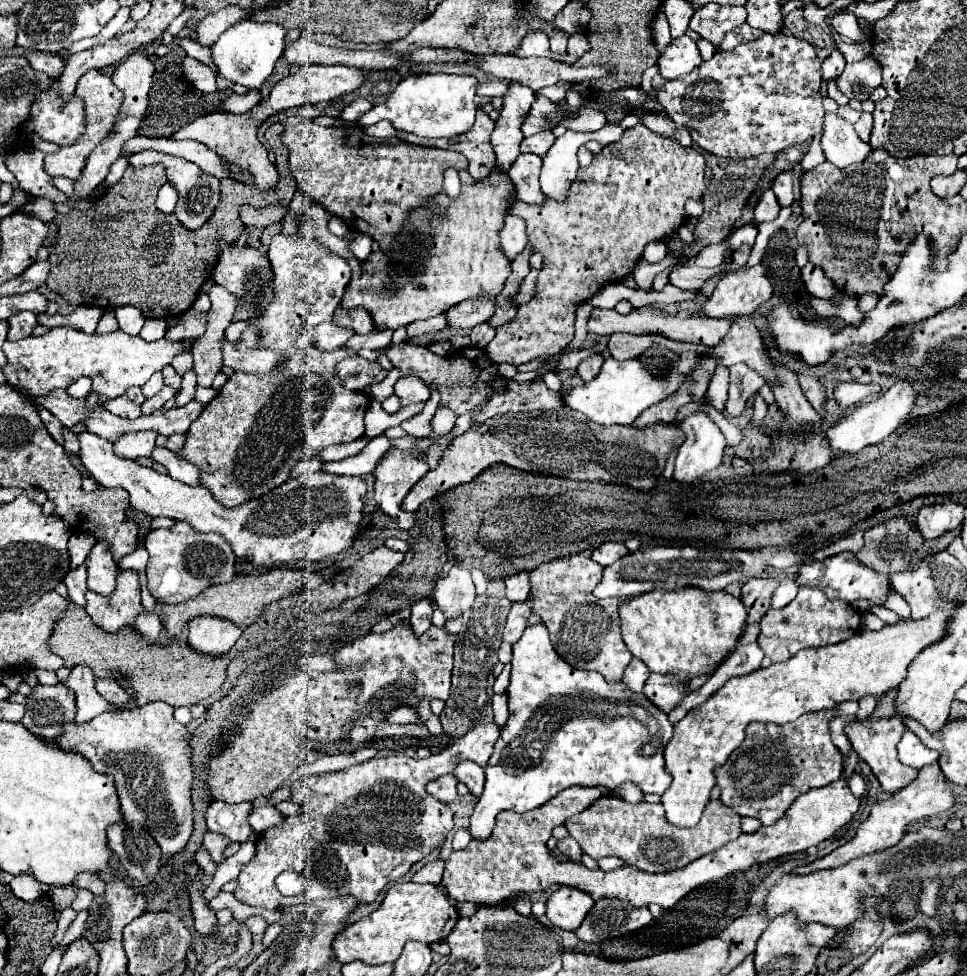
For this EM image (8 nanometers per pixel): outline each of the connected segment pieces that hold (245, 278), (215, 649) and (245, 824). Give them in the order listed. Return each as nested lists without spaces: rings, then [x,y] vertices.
[[[243,245],[243,247],[227,247],[223,253],[223,265],[217,265],[213,271],[213,281],[229,289],[233,295],[237,295],[237,311],[233,315],[233,321],[249,321],[253,315],[263,315],[265,307],[273,299],[273,269],[259,249]]]
[[[195,617],[187,627],[189,647],[211,657],[227,655],[235,641],[241,637],[241,629],[235,623],[219,617]]]
[[[213,801],[205,813],[209,831],[221,833],[235,841],[257,841],[257,833],[249,827],[249,811],[253,811],[253,803],[229,805],[223,801]]]

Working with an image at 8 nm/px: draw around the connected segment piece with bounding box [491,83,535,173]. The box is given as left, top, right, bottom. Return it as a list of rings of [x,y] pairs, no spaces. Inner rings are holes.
[[[511,83],[509,91],[503,97],[501,117],[495,121],[495,131],[491,135],[491,143],[497,155],[497,169],[507,173],[513,159],[521,153],[519,143],[523,139],[521,125],[535,101],[535,93],[519,83]]]

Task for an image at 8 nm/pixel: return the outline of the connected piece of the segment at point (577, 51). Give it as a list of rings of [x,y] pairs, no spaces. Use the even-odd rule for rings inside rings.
[[[574,34],[568,39],[567,52],[581,57],[590,50],[590,44],[584,34]]]

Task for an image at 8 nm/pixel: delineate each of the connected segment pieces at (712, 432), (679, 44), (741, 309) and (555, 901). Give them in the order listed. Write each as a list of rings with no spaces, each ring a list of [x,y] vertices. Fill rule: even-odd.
[[[701,399],[699,401],[699,409],[691,415],[687,415],[681,423],[679,423],[679,429],[683,431],[685,435],[685,441],[683,445],[679,447],[679,455],[677,455],[677,461],[675,461],[675,479],[679,483],[685,483],[685,485],[693,485],[693,483],[699,483],[701,475],[705,475],[707,471],[715,469],[719,463],[721,463],[721,457],[723,457],[723,449],[727,445],[725,441],[725,435],[721,433],[721,429],[717,427],[717,423],[705,413],[705,409],[711,409],[711,403],[707,399]]]
[[[687,35],[671,39],[671,43],[665,47],[665,51],[657,59],[659,73],[665,79],[677,79],[681,75],[691,73],[695,67],[701,65],[701,55],[693,39]]]
[[[755,265],[755,267],[743,267],[739,271],[733,273],[725,273],[721,277],[721,281],[717,283],[713,295],[707,299],[707,303],[693,313],[691,317],[707,317],[707,319],[737,319],[737,317],[747,317],[753,315],[757,311],[757,307],[765,301],[771,299],[773,287],[765,275],[765,267],[763,265]]]
[[[559,887],[547,899],[547,917],[565,931],[575,931],[587,911],[593,907],[593,897],[575,887]]]

